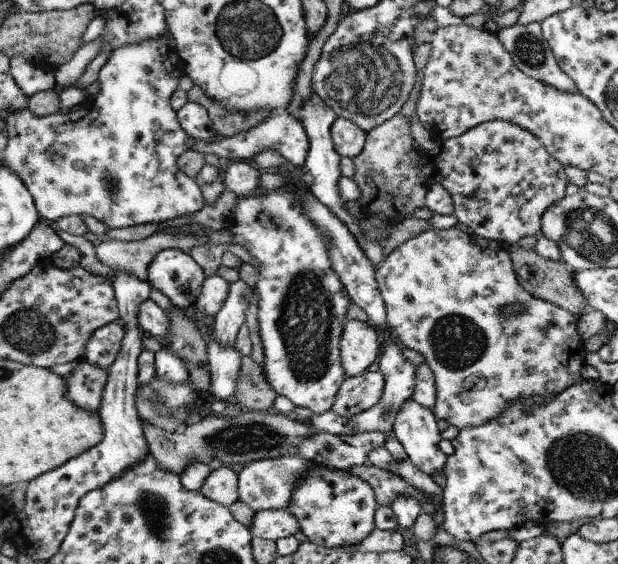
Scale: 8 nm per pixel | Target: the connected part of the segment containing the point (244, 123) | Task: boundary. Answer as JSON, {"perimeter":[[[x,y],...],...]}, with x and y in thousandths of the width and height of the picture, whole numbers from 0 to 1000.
{"perimeter":[[[312,152],[304,161],[304,179],[324,183],[335,191],[346,230],[361,243],[385,238],[388,232],[401,230],[417,218],[422,218],[439,199],[371,199],[356,184],[335,174],[332,163],[319,152]]]}

